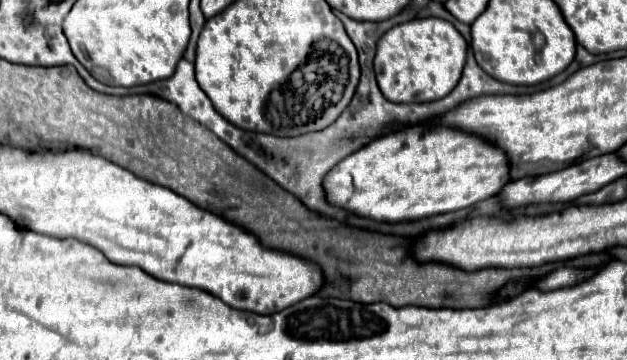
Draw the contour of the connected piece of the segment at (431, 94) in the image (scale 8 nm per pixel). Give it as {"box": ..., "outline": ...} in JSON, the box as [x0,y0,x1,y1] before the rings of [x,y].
{"box":[377,18,467,102],"outline":[[[415,18],[393,26],[377,44],[377,84],[391,102],[433,102],[447,96],[459,82],[467,60],[467,42],[443,18]]]}

